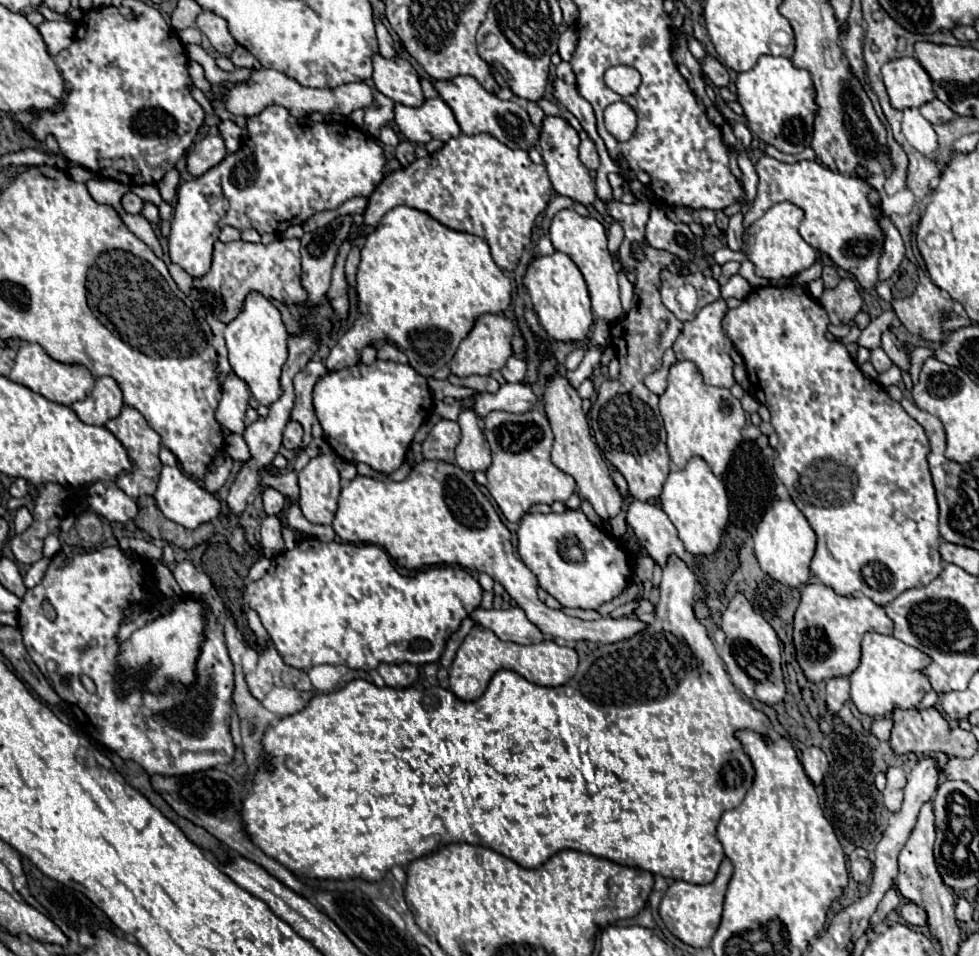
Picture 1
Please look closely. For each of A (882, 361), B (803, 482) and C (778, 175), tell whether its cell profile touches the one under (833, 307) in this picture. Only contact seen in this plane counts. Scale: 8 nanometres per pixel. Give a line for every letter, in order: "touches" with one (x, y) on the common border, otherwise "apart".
A: apart
B: touches (825, 310)
C: touches (854, 280)

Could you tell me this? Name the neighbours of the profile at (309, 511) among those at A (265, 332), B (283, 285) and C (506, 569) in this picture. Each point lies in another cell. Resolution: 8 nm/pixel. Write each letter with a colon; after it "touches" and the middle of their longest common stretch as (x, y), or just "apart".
A: apart
B: apart
C: touches (336, 503)

